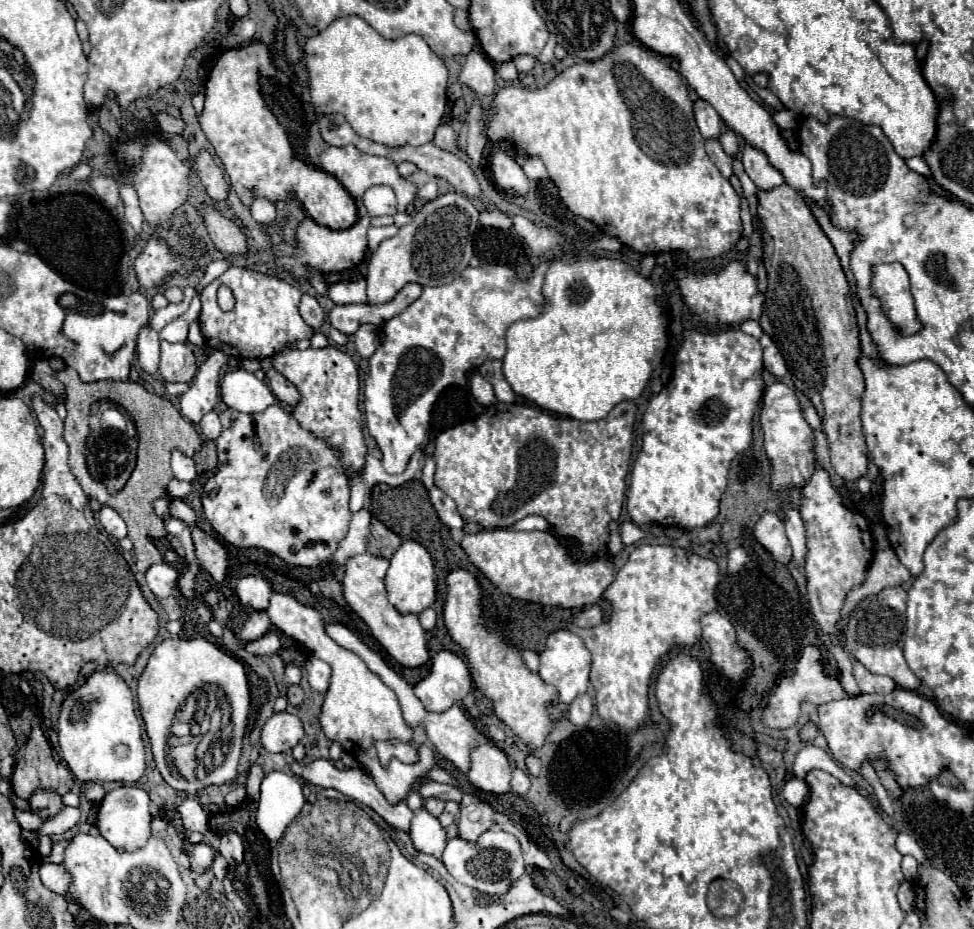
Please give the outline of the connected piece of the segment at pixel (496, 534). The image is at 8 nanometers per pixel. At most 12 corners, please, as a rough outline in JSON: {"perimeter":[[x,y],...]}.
{"perimeter":[[483,529],[461,547],[523,601],[581,609],[613,581],[549,531]]}

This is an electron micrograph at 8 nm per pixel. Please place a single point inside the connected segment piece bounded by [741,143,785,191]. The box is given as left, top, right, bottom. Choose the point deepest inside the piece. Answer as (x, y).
(762, 174)

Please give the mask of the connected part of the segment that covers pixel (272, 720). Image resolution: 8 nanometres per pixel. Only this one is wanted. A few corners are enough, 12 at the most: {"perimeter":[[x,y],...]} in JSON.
{"perimeter":[[287,711],[265,721],[261,745],[291,751],[303,737],[301,721]]}

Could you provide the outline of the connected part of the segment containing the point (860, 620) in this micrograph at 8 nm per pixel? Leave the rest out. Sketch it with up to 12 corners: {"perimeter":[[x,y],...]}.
{"perimeter":[[883,589],[849,615],[845,647],[903,689],[921,681],[901,639],[907,593]]}

